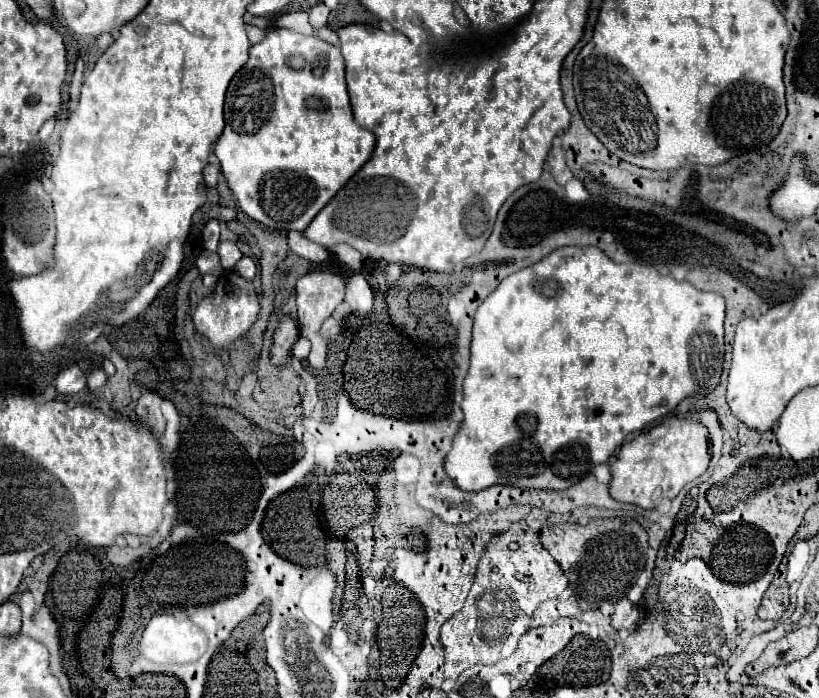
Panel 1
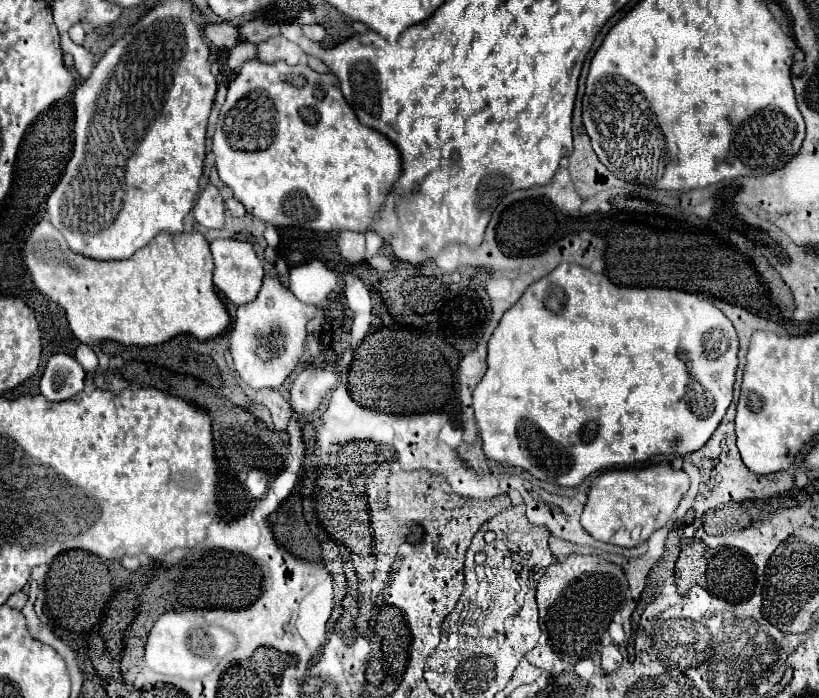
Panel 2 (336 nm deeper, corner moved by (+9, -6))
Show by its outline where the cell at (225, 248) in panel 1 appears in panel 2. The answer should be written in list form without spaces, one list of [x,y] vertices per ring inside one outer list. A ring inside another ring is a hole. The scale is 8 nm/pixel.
[[[41,220],[23,248],[25,264],[31,272],[35,286],[47,294],[53,302],[65,308],[69,328],[83,342],[93,346],[93,342],[103,338],[101,330],[119,330],[123,322],[127,322],[129,330],[129,346],[157,346],[169,342],[179,334],[191,334],[197,340],[211,340],[219,336],[229,326],[229,314],[225,310],[223,300],[215,292],[213,284],[213,256],[209,250],[209,242],[197,230],[191,232],[159,232],[153,242],[135,252],[127,260],[93,260],[85,258],[69,248],[61,232],[47,220]]]

